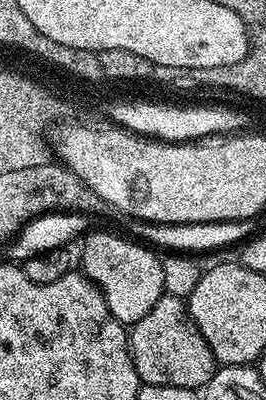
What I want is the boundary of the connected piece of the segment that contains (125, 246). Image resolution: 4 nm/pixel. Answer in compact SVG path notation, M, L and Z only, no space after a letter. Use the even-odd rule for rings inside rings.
M94 231L86 234L83 239L83 273L103 293L107 309L111 309L111 313L120 323L138 323L155 306L155 301L159 301L159 297L165 294L162 256L144 242L134 241L124 234L112 235L109 231L97 231L94 235L93 233Z

